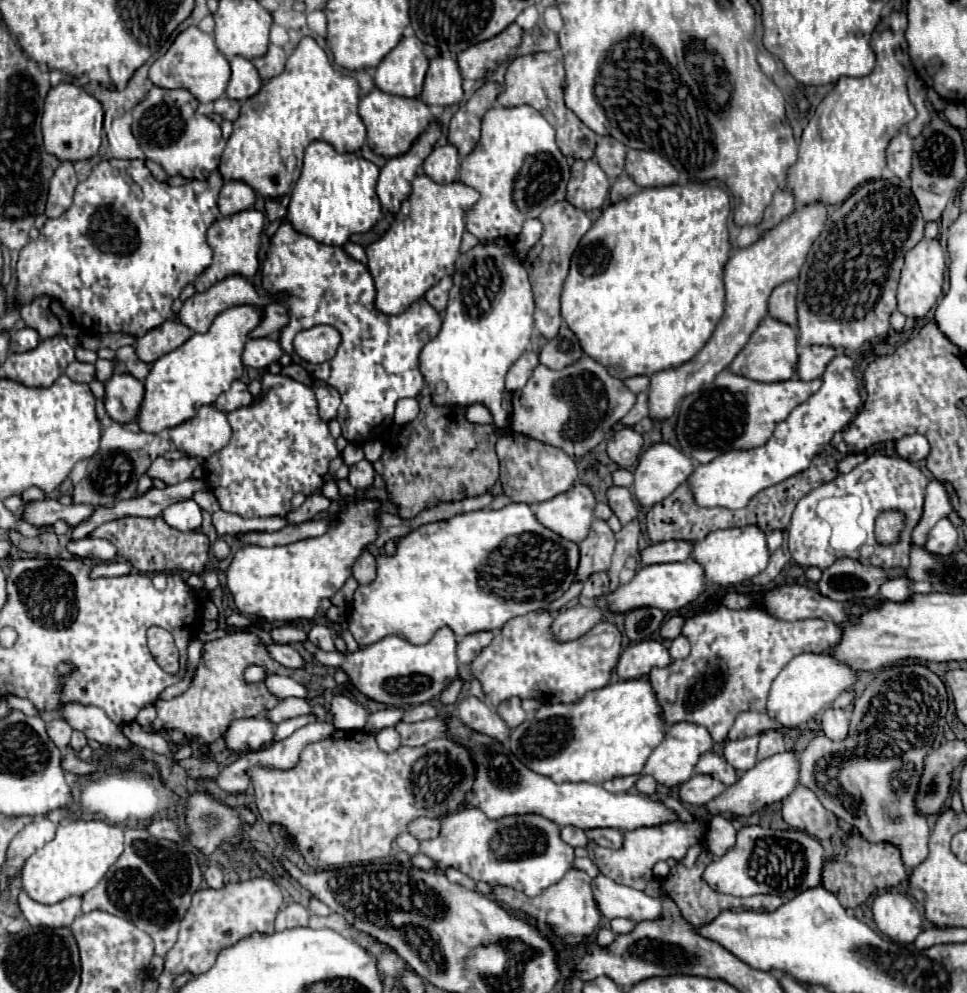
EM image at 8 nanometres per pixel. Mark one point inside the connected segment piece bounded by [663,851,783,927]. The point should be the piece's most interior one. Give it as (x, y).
(699, 904)

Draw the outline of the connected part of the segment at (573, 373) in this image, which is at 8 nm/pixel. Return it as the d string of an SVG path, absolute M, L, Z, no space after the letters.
M583 355L577 363L559 371L537 365L527 385L513 393L513 417L509 427L515 433L559 447L571 457L583 457L605 439L613 425L629 413L633 403L635 395L621 379L611 377L601 363Z

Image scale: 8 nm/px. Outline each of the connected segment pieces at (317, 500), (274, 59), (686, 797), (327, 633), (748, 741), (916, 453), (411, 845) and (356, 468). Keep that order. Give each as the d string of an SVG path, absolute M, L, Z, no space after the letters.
M313 493L313 495L309 495L309 497L305 499L305 503L303 503L299 509L291 511L291 513L287 515L287 519L289 519L289 523L303 523L303 521L315 519L315 517L319 517L321 513L325 513L325 511L329 509L329 505L331 505L331 499L323 497L321 493Z
M269 45L267 53L263 57L253 59L253 65L257 67L257 71L261 75L261 81L269 81L285 69L285 61L287 61L285 51L279 45Z
M693 775L679 787L679 799L685 805L705 805L713 797L721 795L725 789L727 787L711 775Z
M315 625L311 631L309 631L309 641L323 649L323 651L335 651L335 643L333 643L333 635L331 635L331 629L327 625Z
M759 733L745 737L745 739L737 739L737 741L729 741L723 749L723 755L727 759L729 765L733 765L739 771L747 771L757 763L757 743L759 743Z
M919 433L905 435L899 441L895 441L895 449L897 449L897 453L903 459L917 463L921 459L927 459L927 455L929 455L929 441L923 435L919 435Z
M405 833L405 835L397 835L397 845L403 849L403 851L407 851L409 855L417 855L419 853L419 841L413 837L413 835L409 835L409 833Z
M363 459L363 461L349 467L349 477L347 479L349 479L353 489L367 489L369 485L373 485L373 477L375 477L373 465Z

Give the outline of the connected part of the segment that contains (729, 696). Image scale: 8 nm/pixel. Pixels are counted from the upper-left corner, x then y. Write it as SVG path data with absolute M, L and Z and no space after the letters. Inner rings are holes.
M719 607L713 613L687 619L683 635L691 643L689 657L673 661L665 669L653 669L649 683L653 683L667 725L681 721L703 725L711 739L721 743L741 711L765 713L771 683L793 657L805 651L829 651L839 643L841 627L823 619L789 623L771 617L761 607L743 611Z

